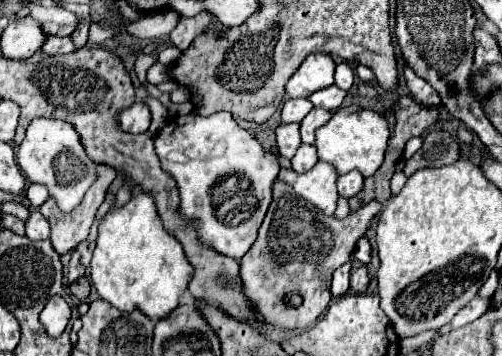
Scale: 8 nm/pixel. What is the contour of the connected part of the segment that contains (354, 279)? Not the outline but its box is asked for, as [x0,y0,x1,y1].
[351,267,369,293]

